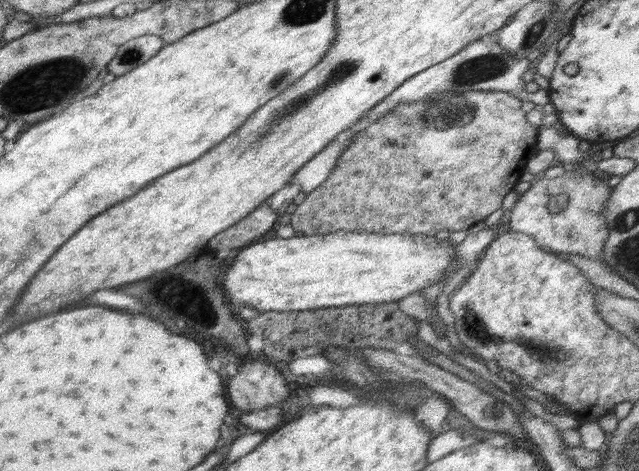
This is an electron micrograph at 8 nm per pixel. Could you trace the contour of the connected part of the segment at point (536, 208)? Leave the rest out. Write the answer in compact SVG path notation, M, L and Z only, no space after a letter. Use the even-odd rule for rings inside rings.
M567 167L562 176L540 179L520 196L510 210L510 230L532 235L539 246L555 254L575 254L589 260L603 261L603 246L610 232L602 210L611 193L612 188L595 179L591 172ZM563 193L569 197L567 207L551 214L547 206L548 200Z

